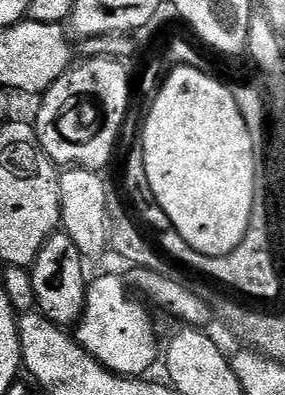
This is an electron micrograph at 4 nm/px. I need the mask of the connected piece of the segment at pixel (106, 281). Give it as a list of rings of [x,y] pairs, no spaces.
[[[96,275],[88,283],[87,301],[85,302],[85,310],[83,317],[79,320],[77,327],[74,329],[73,335],[91,356],[96,356],[106,368],[116,372],[118,376],[134,376],[142,377],[146,368],[151,368],[155,364],[155,359],[161,356],[161,340],[155,337],[155,324],[151,321],[151,316],[131,297],[131,292],[127,289],[128,281],[121,277],[113,277],[107,275]]]

